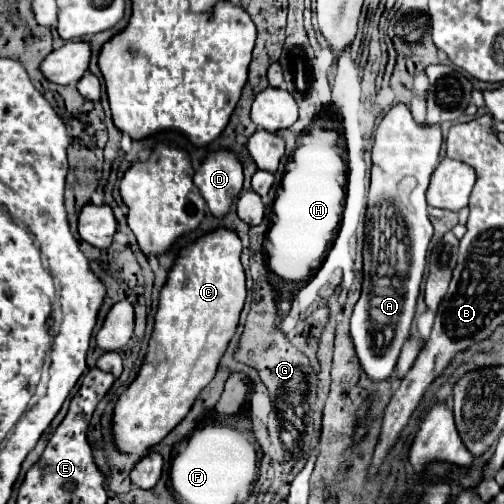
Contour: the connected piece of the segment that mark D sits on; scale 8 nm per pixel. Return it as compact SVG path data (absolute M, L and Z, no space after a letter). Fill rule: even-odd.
M226 150L210 154L194 174L194 184L216 218L228 214L242 190L242 182L242 164Z

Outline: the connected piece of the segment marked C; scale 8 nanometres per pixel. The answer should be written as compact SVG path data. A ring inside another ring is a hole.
M224 228L206 234L200 240L180 250L178 260L168 274L168 282L160 292L160 306L156 312L156 324L150 336L144 364L136 380L122 392L114 408L112 430L116 446L122 452L144 454L152 444L158 444L188 414L196 396L214 378L218 362L224 356L226 346L236 332L238 316L246 300L246 286L244 286L246 278L244 278L244 268L240 264L240 252L242 252L240 238L236 236L236 232Z

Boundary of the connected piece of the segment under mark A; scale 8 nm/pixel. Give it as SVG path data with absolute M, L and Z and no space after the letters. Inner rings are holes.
M404 104L390 108L374 132L364 240L364 282L360 300L350 318L350 336L356 356L372 382L384 382L392 376L400 350L410 336L426 254L434 232L424 194L438 164L440 144L440 126L418 126Z

